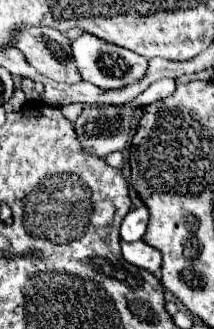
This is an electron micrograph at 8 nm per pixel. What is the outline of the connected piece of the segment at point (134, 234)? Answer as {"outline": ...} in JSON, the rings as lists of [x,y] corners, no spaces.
{"outline":[[[138,206],[138,208],[130,210],[128,216],[122,220],[120,238],[128,240],[128,242],[140,240],[144,236],[146,224],[148,224],[148,210],[146,210],[146,206]]]}

